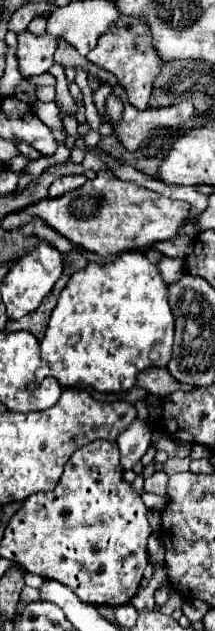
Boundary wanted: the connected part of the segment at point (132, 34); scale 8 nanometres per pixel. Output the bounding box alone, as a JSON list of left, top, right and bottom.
[86,17,164,109]

